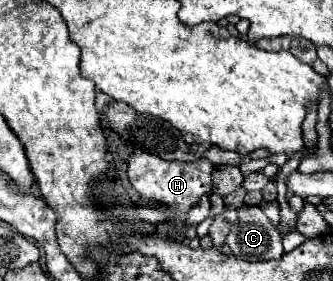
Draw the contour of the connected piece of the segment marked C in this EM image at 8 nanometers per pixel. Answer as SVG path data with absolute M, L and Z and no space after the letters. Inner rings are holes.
M258 206L238 208L238 222L232 226L226 244L236 258L246 262L280 260L284 254L282 234Z

